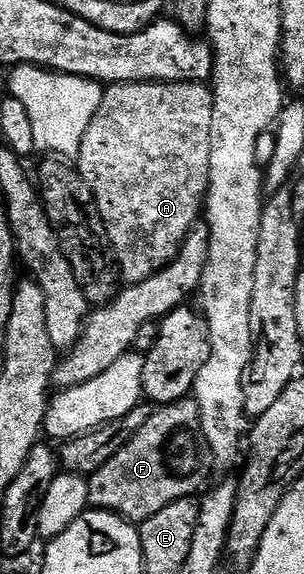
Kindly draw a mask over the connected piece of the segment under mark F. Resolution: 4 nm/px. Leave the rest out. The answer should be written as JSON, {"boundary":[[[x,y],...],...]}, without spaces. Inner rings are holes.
{"boundary":[[[188,396],[179,402],[158,407],[149,416],[145,428],[141,428],[141,432],[137,432],[137,436],[133,436],[133,440],[129,440],[129,444],[125,444],[125,448],[121,448],[121,452],[117,452],[109,464],[105,464],[105,468],[90,475],[87,483],[89,503],[96,510],[108,510],[120,514],[132,524],[138,524],[161,512],[165,504],[173,504],[173,500],[198,495],[208,485],[207,477],[211,470],[213,471],[213,459],[205,440],[205,432],[201,428],[201,412],[194,397]]]}

